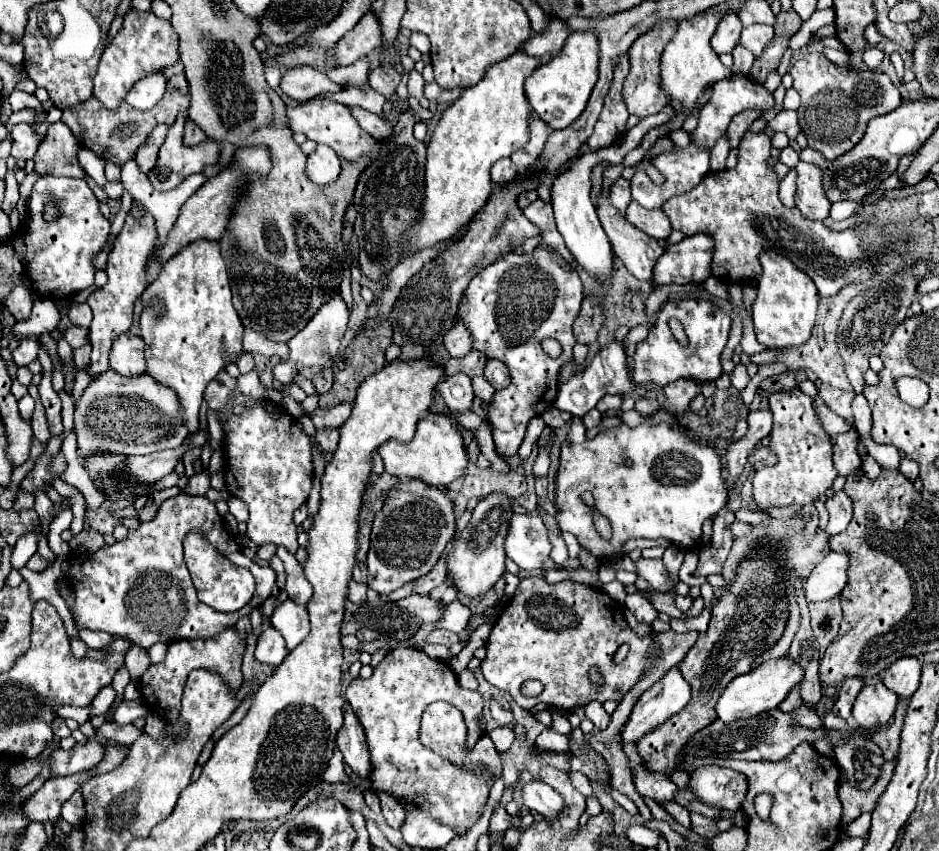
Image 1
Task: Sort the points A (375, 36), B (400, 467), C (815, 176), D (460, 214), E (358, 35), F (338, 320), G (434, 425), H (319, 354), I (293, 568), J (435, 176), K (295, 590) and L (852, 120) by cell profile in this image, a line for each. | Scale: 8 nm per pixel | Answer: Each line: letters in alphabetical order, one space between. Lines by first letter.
A E
B G
C
D J
F H
I K
L

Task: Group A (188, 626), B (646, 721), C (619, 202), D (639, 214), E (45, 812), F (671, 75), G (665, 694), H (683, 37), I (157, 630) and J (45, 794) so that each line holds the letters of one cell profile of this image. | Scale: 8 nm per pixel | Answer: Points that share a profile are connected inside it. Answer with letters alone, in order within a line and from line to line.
A I
B G
C
D
E J
F H

